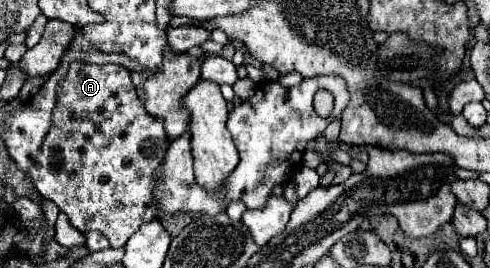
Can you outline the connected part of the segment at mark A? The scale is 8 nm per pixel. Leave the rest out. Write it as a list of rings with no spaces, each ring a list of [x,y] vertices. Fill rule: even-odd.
[[[71,63],[67,77],[59,85],[51,129],[43,139],[35,165],[29,169],[29,177],[45,199],[67,213],[75,229],[81,233],[101,231],[109,237],[111,247],[117,249],[123,247],[143,223],[155,219],[153,193],[155,185],[163,179],[157,177],[157,169],[165,161],[169,145],[171,141],[167,141],[167,135],[163,133],[163,121],[151,117],[147,109],[143,109],[143,101],[139,101],[125,67]]]

